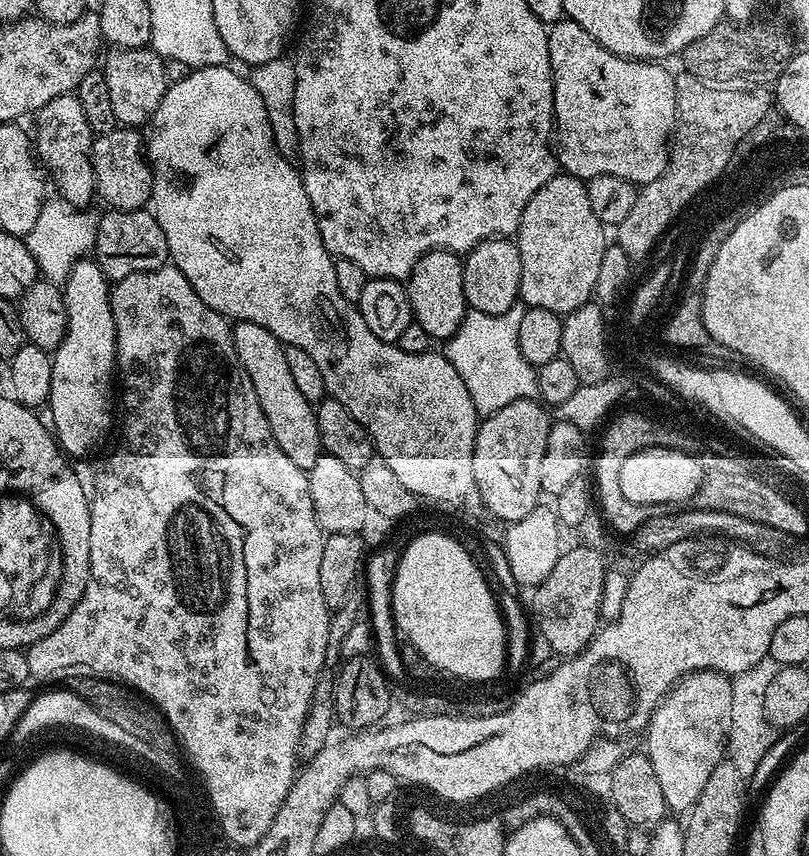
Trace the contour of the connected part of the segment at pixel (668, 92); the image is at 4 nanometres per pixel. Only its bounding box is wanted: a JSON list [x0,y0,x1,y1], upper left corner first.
[548,18,676,186]

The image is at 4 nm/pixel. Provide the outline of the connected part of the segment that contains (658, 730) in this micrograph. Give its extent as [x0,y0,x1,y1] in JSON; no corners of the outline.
[646,672,732,813]

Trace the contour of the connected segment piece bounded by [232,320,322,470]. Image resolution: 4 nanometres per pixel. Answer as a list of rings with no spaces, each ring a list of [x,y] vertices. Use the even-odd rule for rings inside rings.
[[[249,320],[239,321],[232,328],[234,350],[238,354],[238,362],[246,370],[250,382],[254,386],[254,394],[258,394],[258,402],[262,406],[262,414],[266,414],[266,422],[270,422],[270,430],[282,446],[282,454],[294,462],[294,466],[310,469],[322,454],[316,409],[298,390],[294,377],[290,375],[290,365],[286,362],[285,345],[266,326],[258,326]]]

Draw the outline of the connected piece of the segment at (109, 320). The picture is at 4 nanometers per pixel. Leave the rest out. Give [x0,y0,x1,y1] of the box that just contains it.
[47,258,116,457]

